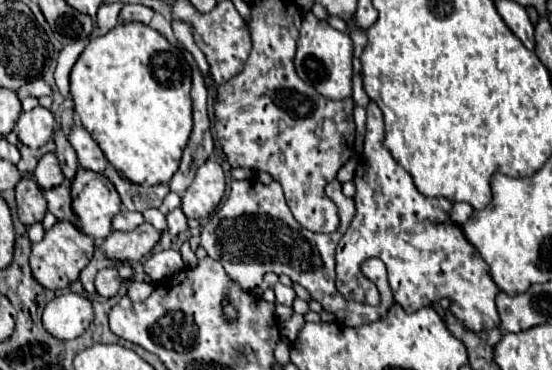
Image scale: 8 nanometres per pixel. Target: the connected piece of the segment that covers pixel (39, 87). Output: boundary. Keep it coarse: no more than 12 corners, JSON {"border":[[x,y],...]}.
{"border":[[37,78],[19,88],[19,98],[51,96],[51,86]]}

